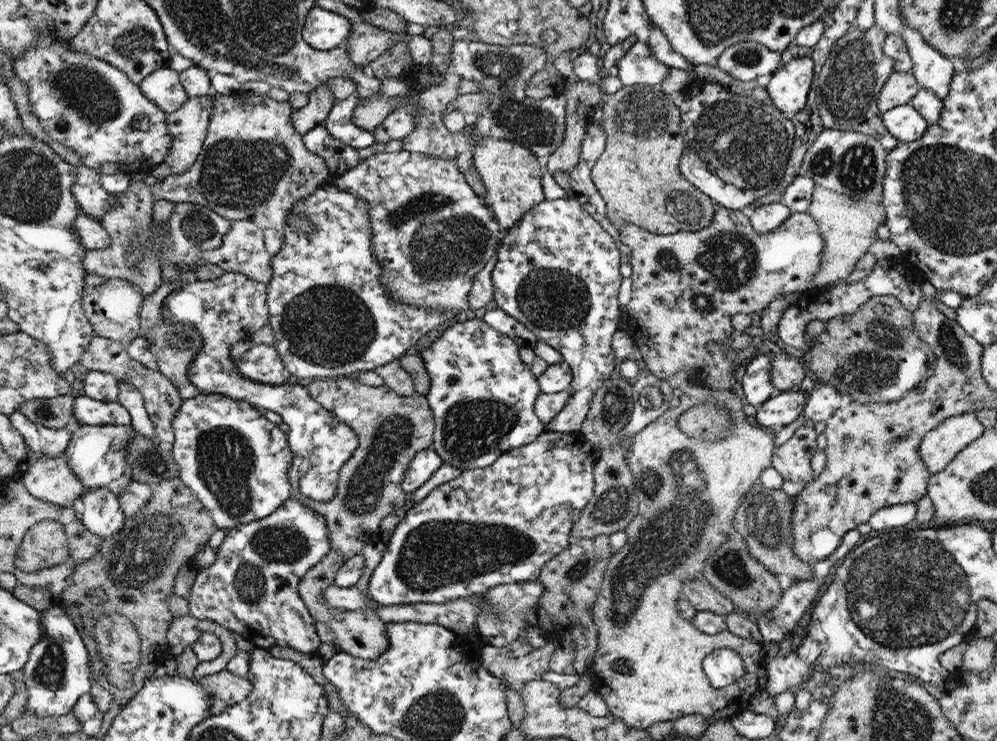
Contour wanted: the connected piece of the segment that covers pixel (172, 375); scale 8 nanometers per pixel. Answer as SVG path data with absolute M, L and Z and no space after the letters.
M162 315L159 325L155 326L154 329L150 329L144 337L148 342L148 350L152 352L152 356L156 360L158 370L178 389L178 393L180 393L180 397L183 400L206 394L204 390L200 390L196 388L196 385L192 385L192 381L188 377L190 362L196 360L196 353L200 353L202 346L204 346L204 339L202 339L202 335L198 334L195 326L173 322L173 320L169 320Z

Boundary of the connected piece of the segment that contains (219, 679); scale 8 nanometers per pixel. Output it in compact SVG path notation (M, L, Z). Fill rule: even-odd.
M228 669L208 675L199 680L199 685L208 687L214 698L224 700L228 705L242 702L252 692L252 683L247 677L238 676Z

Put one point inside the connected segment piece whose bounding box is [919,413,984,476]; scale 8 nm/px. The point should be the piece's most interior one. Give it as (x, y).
(940, 446)

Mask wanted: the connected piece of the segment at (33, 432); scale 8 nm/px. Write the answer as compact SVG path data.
M24 413L10 416L15 427L27 438L30 454L43 454L54 458L67 452L75 432L68 429L53 429L32 422Z

